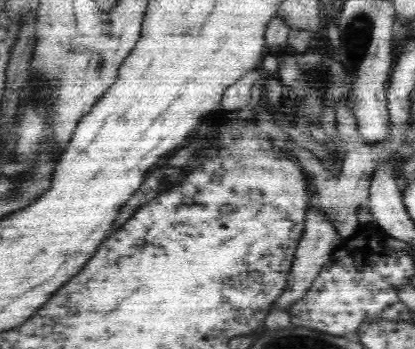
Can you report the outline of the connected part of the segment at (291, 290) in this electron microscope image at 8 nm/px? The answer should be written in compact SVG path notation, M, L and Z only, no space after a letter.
M312 205L310 213L306 215L306 227L304 227L304 235L299 241L293 264L291 265L289 276L287 277L286 289L282 292L282 295L276 299L273 303L275 307L280 309L289 309L289 307L302 299L304 294L310 286L314 283L314 280L318 277L322 266L333 256L333 253L340 247L343 239L338 235L336 228L325 216L325 213L316 205Z

